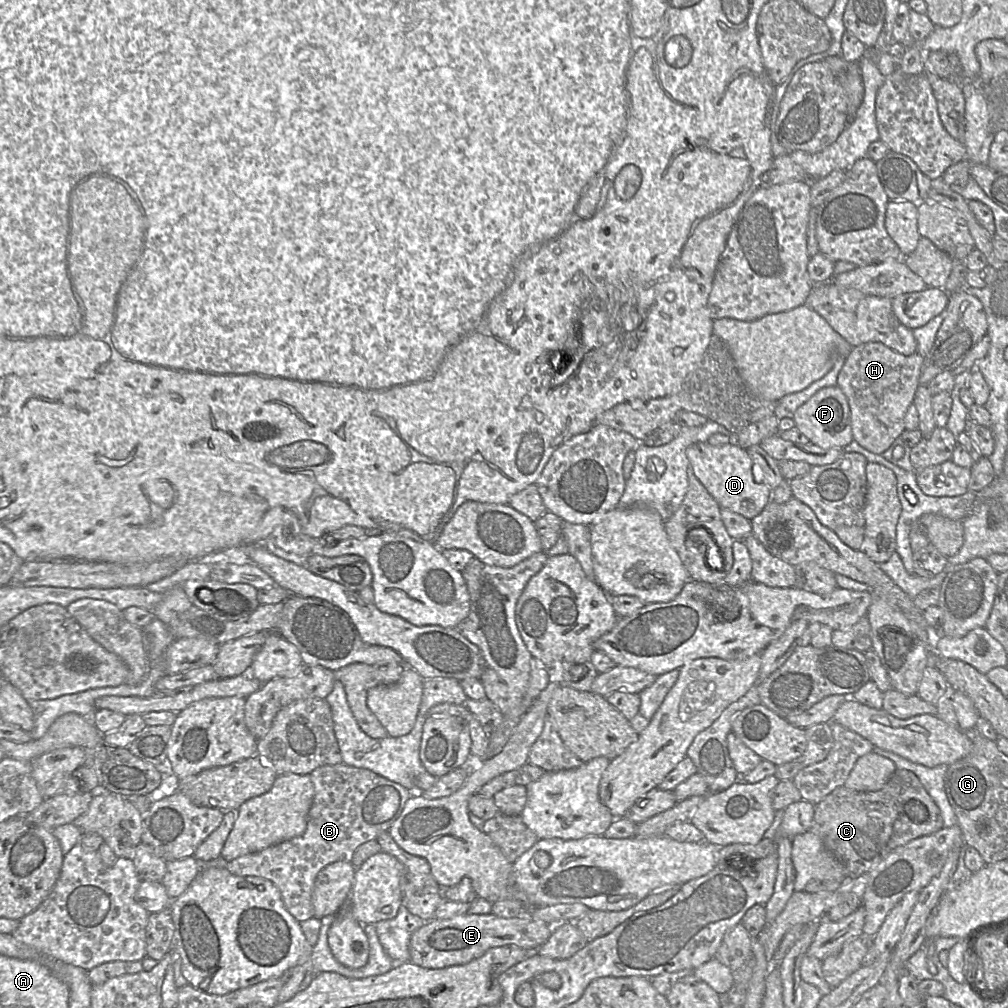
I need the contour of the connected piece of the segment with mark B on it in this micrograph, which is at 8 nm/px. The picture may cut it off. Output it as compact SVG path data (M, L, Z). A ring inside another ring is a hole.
M344 763L318 767L309 775L315 793L305 832L300 836L272 845L261 851L239 856L226 864L226 869L233 875L257 876L271 881L280 891L288 912L299 922L314 918L312 891L318 873L333 862L351 862L355 850L361 844L377 839L381 833L389 830L400 816L407 800L414 795L404 786L368 769L356 768Z

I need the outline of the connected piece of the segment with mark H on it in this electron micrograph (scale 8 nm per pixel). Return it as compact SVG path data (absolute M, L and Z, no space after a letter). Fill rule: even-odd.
M879 342L853 347L837 378L847 397L853 440L874 454L885 452L906 430L904 417L919 386L924 358L918 353L900 354Z

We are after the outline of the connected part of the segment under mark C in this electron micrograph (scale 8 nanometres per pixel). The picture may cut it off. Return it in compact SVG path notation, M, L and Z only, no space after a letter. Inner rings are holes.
M897 769L877 791L859 792L841 786L815 805L812 831L825 847L844 865L847 880L867 873L892 850L919 837L934 834L943 828L940 809L925 790L918 777L908 770ZM911 799L923 803L929 817L924 823L909 818L904 805Z

